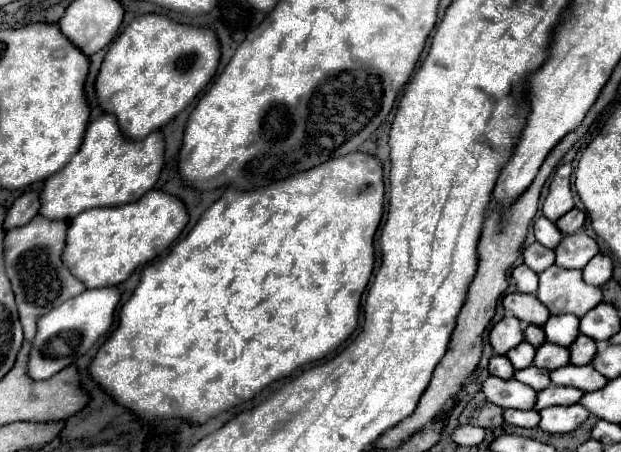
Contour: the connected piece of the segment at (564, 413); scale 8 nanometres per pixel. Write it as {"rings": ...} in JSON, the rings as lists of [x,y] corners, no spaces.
{"rings":[[[580,403],[570,407],[548,407],[540,411],[542,419],[538,427],[546,433],[572,433],[588,419],[588,415],[590,413]]]}

